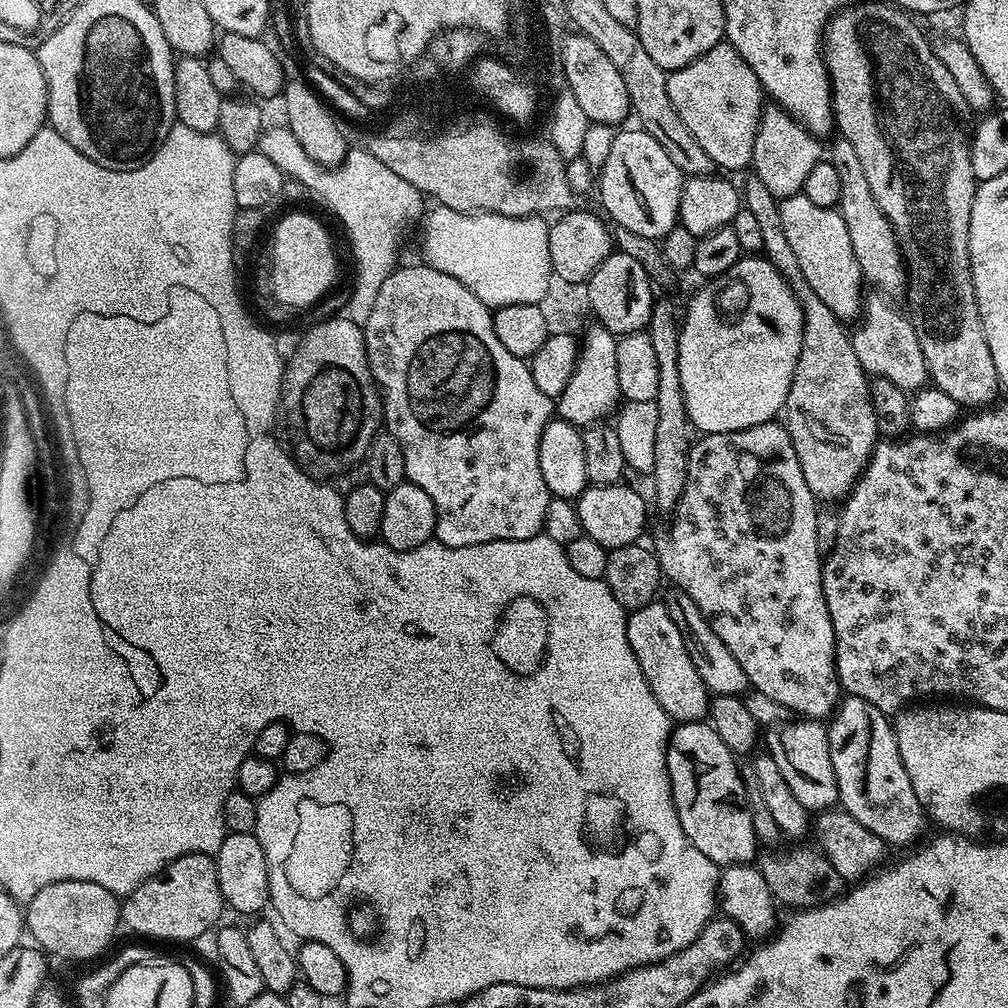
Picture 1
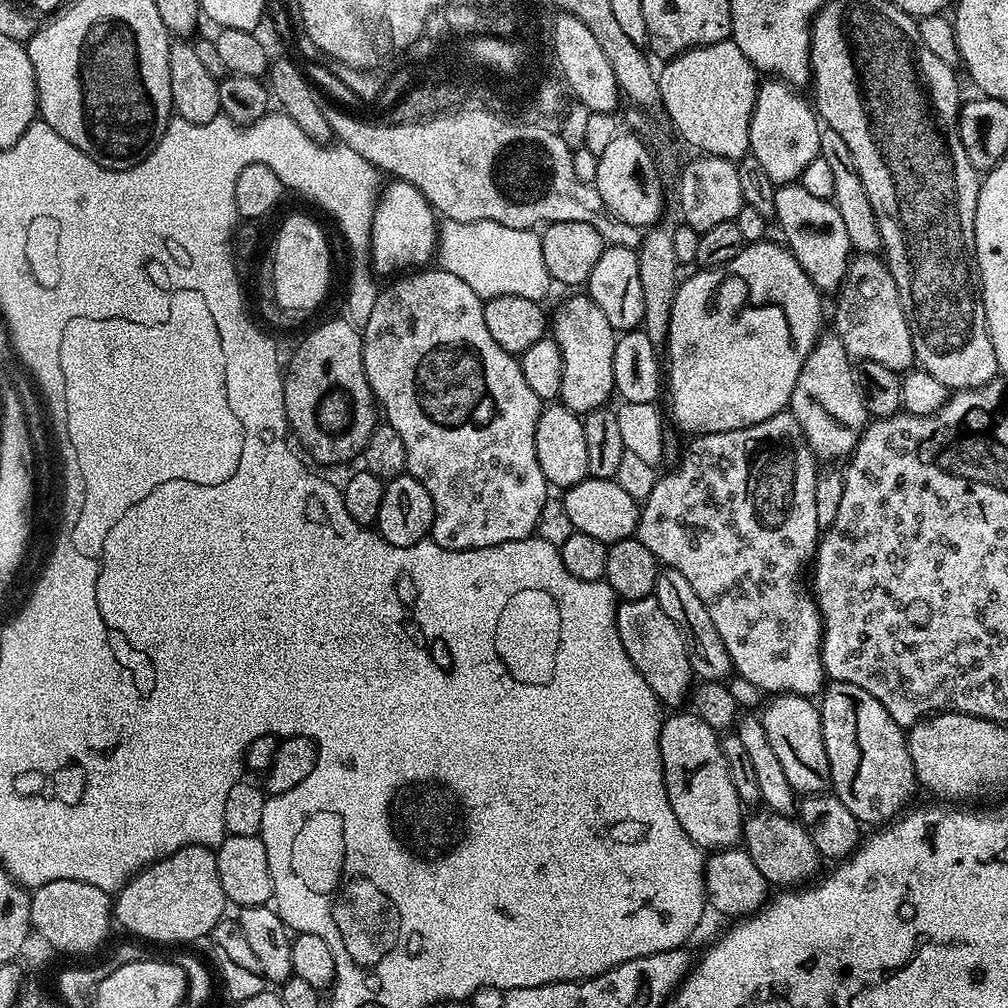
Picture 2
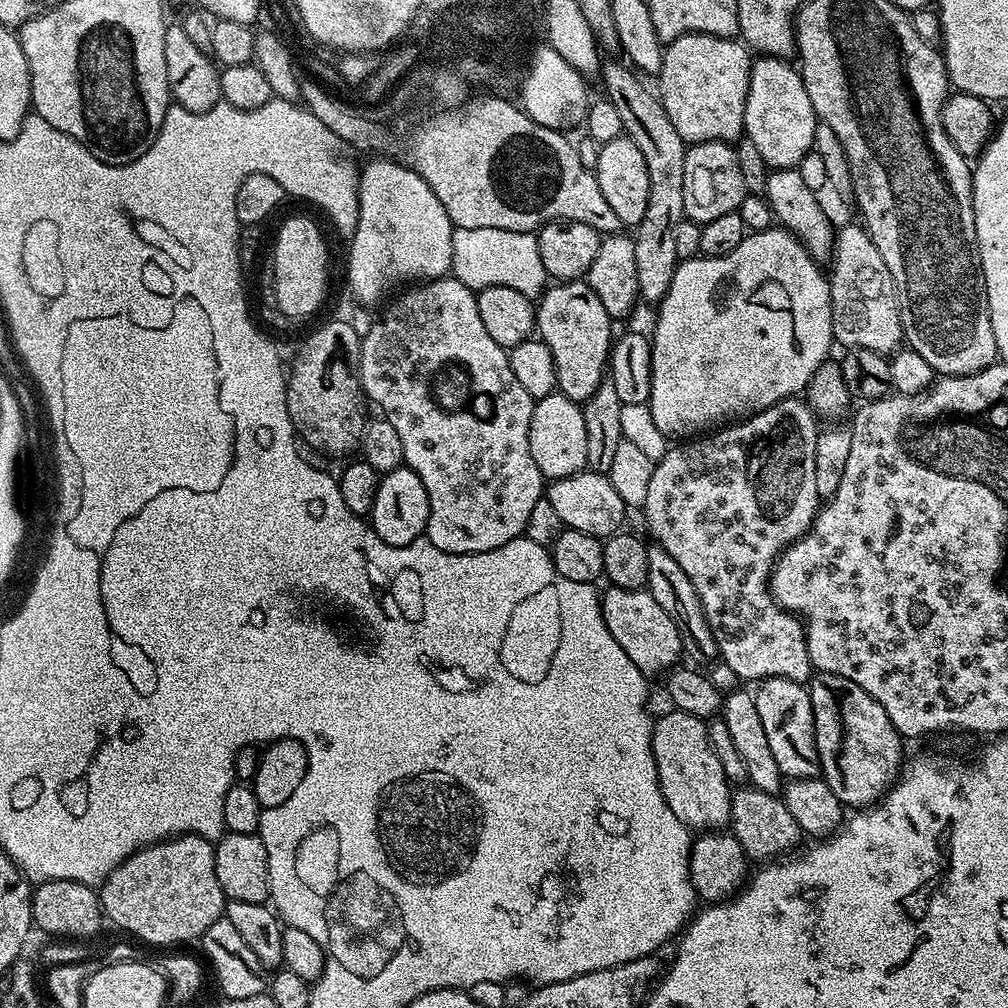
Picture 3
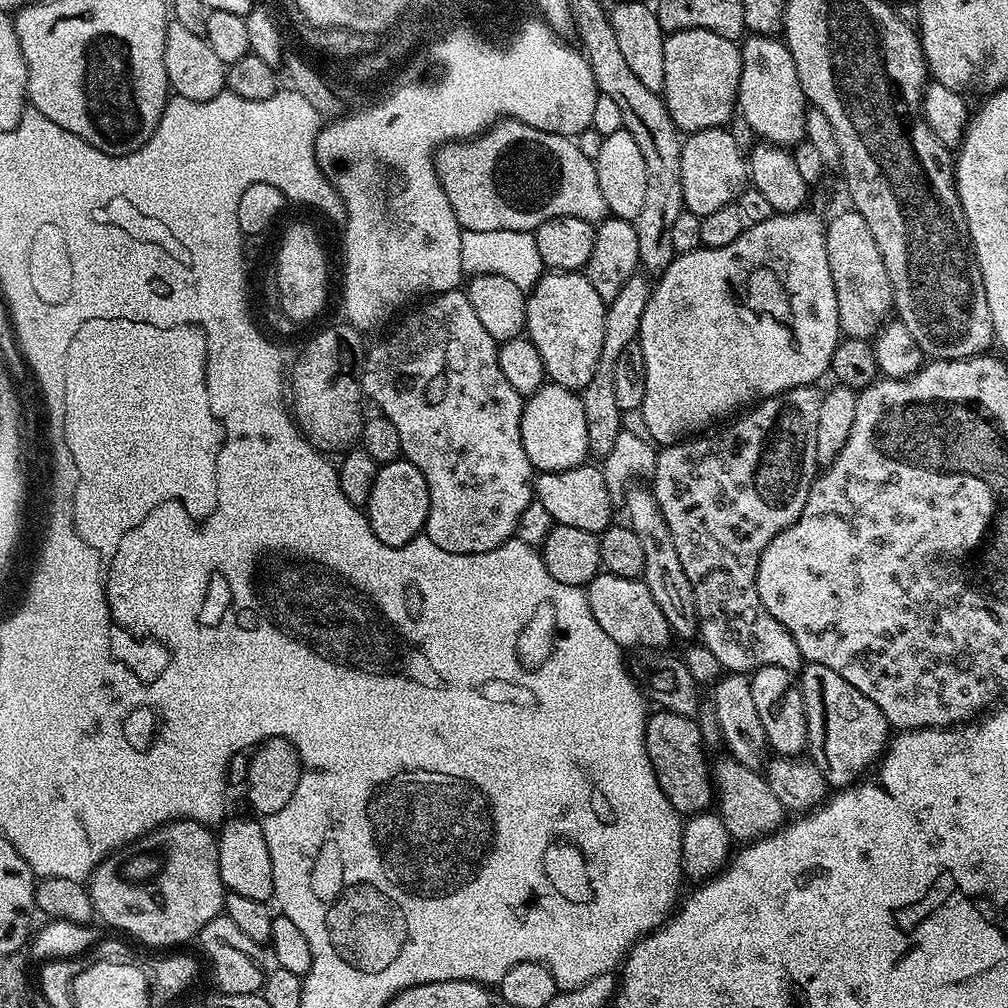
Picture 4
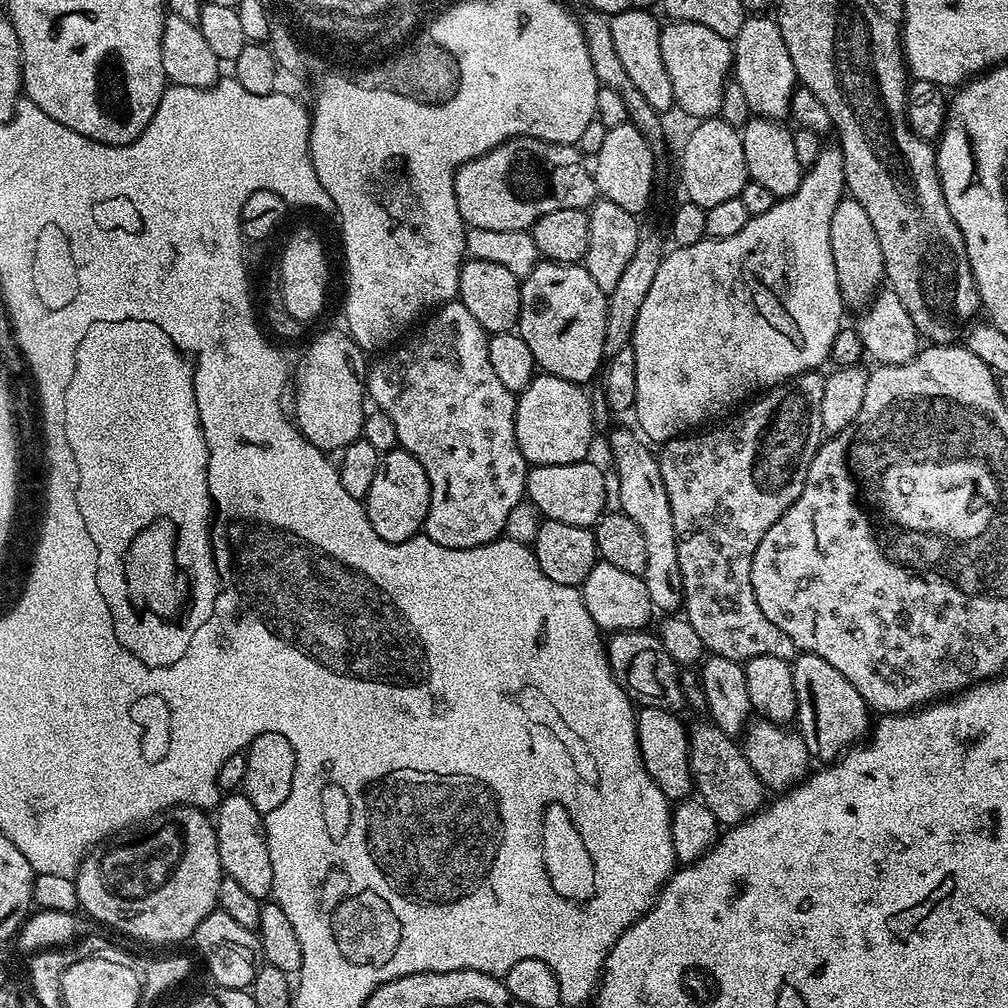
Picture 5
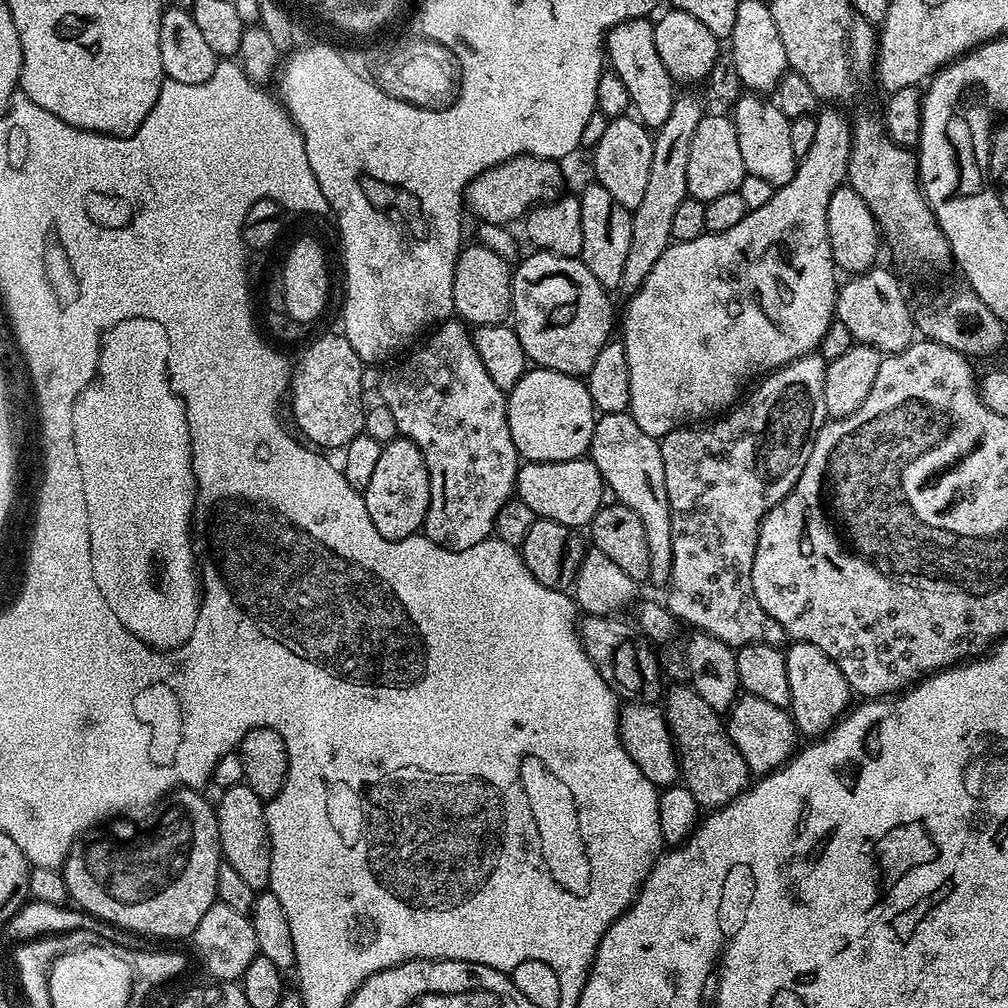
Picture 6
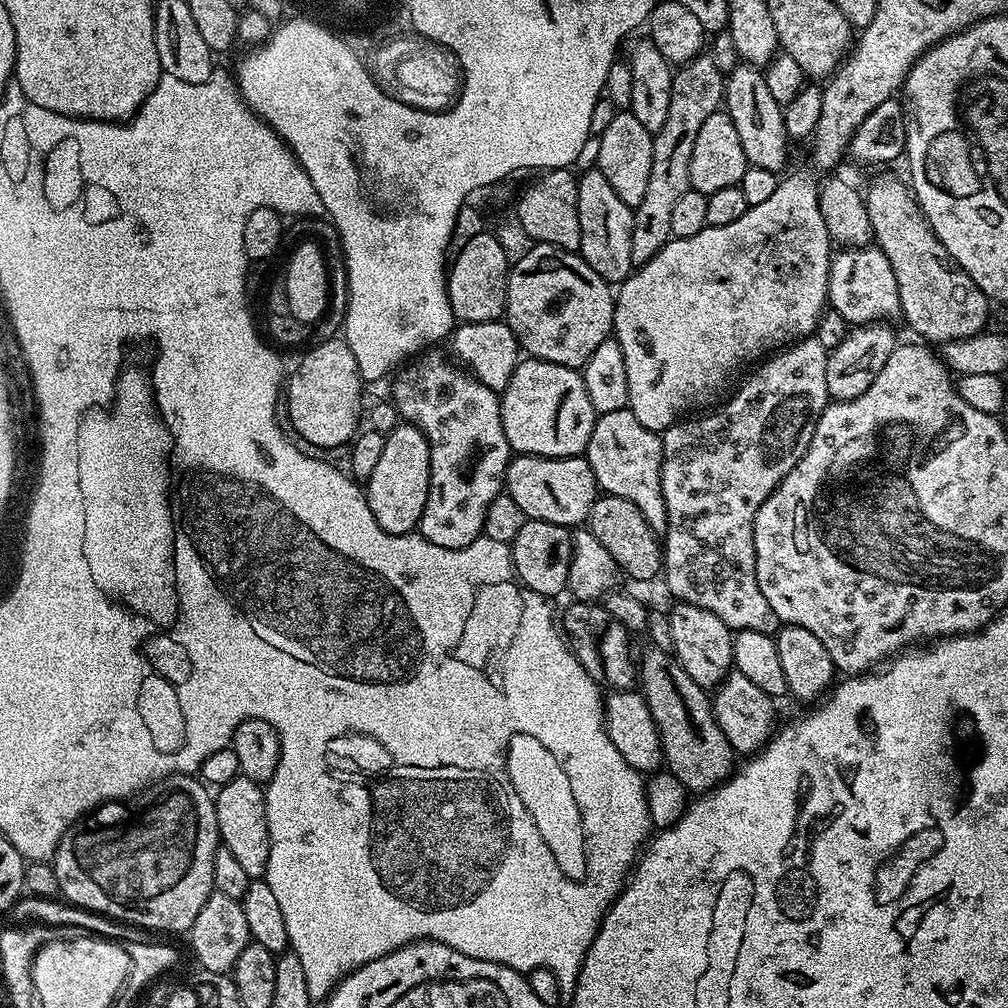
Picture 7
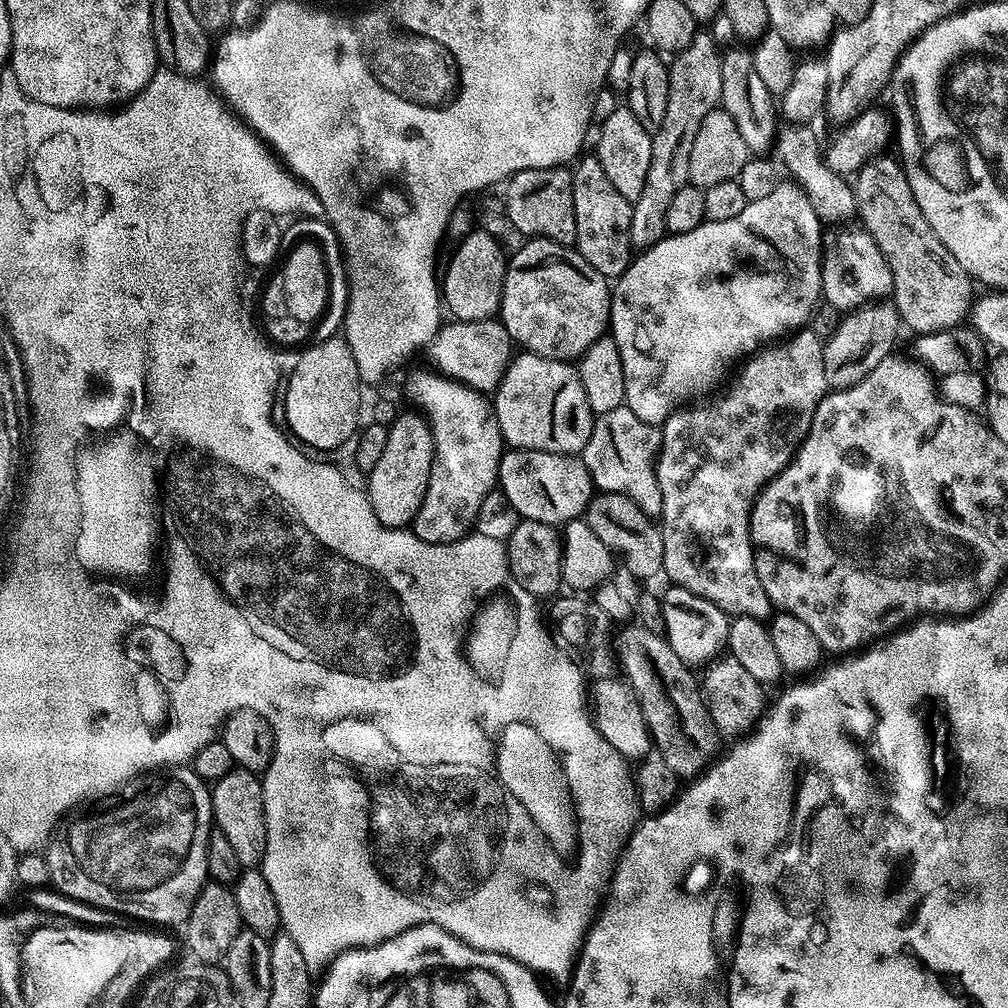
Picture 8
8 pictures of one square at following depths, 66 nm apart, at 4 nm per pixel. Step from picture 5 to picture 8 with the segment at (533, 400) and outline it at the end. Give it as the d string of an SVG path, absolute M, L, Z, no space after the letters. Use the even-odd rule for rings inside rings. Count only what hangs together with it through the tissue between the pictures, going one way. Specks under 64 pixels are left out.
M527 350L513 355L509 362L506 374L494 393L494 411L505 445L535 452L583 453L594 423L577 365L567 360L551 360Z

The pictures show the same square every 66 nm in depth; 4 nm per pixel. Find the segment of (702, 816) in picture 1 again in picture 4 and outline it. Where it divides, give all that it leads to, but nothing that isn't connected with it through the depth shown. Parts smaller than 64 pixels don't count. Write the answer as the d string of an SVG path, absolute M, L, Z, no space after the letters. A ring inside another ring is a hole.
M656 710L648 717L646 754L654 766L662 794L681 814L705 811L713 803L714 785L710 779L710 760L704 757L704 736L690 716Z

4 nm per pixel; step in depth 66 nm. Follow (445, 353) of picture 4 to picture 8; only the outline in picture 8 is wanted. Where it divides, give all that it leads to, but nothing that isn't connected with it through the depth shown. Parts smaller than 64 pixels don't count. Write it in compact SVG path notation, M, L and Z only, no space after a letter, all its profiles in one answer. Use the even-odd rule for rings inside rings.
M412 372L404 384L409 398L424 406L423 411L431 423L432 436L436 442L436 458L432 462L430 482L426 486L426 498L422 498L422 506L411 522L410 531L427 544L449 544L473 531L478 506L482 506L482 498L486 498L486 494L490 494L497 487L500 460L504 457L506 445L496 421L493 405L485 393L476 392L457 380L429 373Z

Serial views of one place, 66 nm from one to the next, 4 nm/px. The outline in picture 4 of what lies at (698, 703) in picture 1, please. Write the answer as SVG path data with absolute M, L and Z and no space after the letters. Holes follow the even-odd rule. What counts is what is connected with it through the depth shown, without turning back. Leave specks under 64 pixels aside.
M601 570L586 585L590 614L594 614L598 626L614 638L621 649L640 648L639 650L664 650L674 640L672 628L666 622L666 614L658 610L658 602L654 602L654 594L644 585L643 579L618 578L618 574L610 574Z

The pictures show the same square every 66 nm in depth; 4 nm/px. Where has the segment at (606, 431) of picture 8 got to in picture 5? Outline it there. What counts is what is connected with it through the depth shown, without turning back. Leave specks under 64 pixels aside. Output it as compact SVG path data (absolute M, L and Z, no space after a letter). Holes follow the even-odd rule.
M631 427L614 428L607 433L608 448L612 451L612 464L616 467L614 496L620 499L619 511L625 512L637 524L646 541L646 570L643 575L646 594L650 594L653 609L664 614L679 613L684 606L682 570L678 566L674 514L670 514L670 498L666 498L666 482L662 482L660 461L657 453L651 452L647 448L649 445Z

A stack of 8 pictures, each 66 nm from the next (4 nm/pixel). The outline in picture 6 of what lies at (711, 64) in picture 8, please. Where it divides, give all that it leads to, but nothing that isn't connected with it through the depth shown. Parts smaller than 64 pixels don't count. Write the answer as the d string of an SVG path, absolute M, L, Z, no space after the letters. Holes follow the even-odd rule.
M680 94L674 102L674 110L670 110L670 118L666 118L662 127L655 129L646 195L636 208L631 209L630 251L626 254L626 267L622 270L622 282L619 286L621 293L631 294L638 291L642 282L646 282L646 274L654 270L654 262L658 262L668 245L673 243L670 226L673 225L676 207L689 199L686 162L690 158L690 138L694 138L694 130L698 130L698 122L702 122L705 114L706 104L701 97L699 100L696 96Z

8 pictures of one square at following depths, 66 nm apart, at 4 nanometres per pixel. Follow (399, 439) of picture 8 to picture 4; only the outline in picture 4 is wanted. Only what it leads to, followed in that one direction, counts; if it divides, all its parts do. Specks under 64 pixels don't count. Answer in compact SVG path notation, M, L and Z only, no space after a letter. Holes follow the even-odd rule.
M401 458L377 467L374 490L370 490L366 505L366 515L374 534L386 542L386 546L397 548L421 535L428 523L429 510L430 490L426 486L426 478L422 478L422 470L418 470L416 464Z

